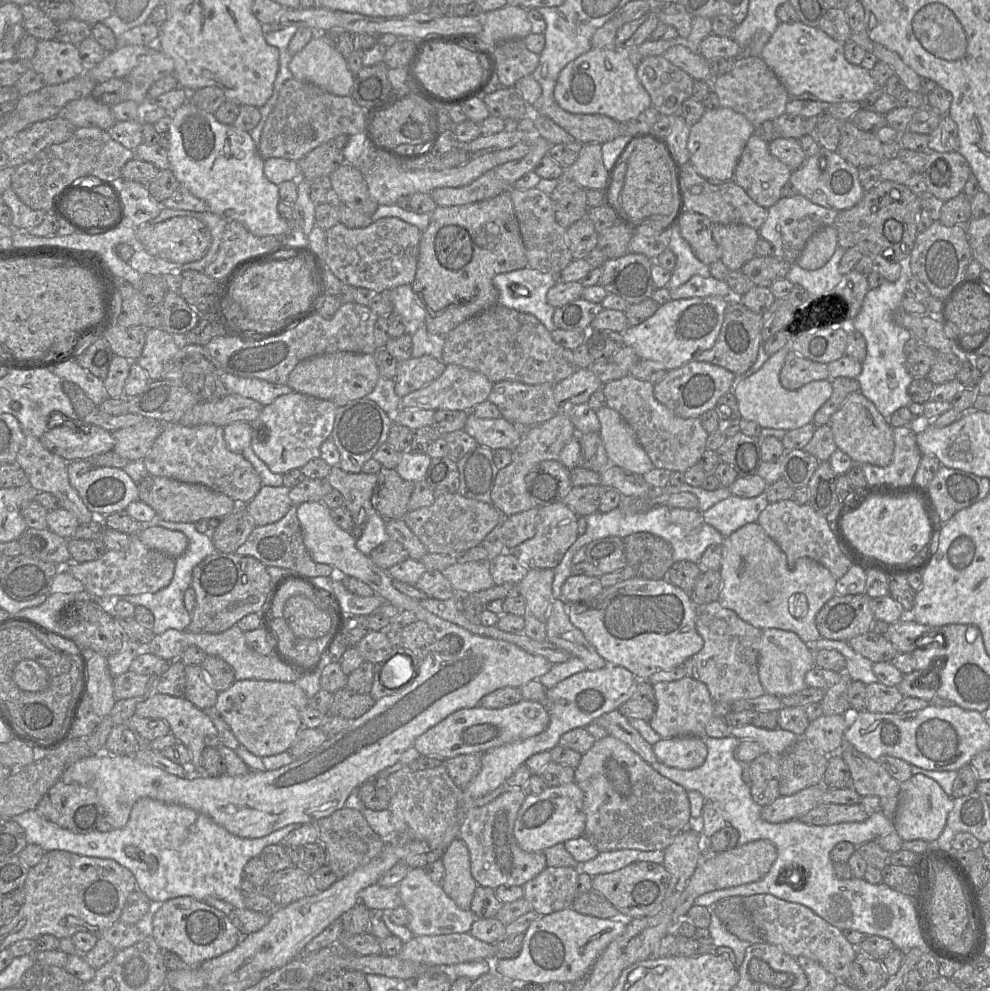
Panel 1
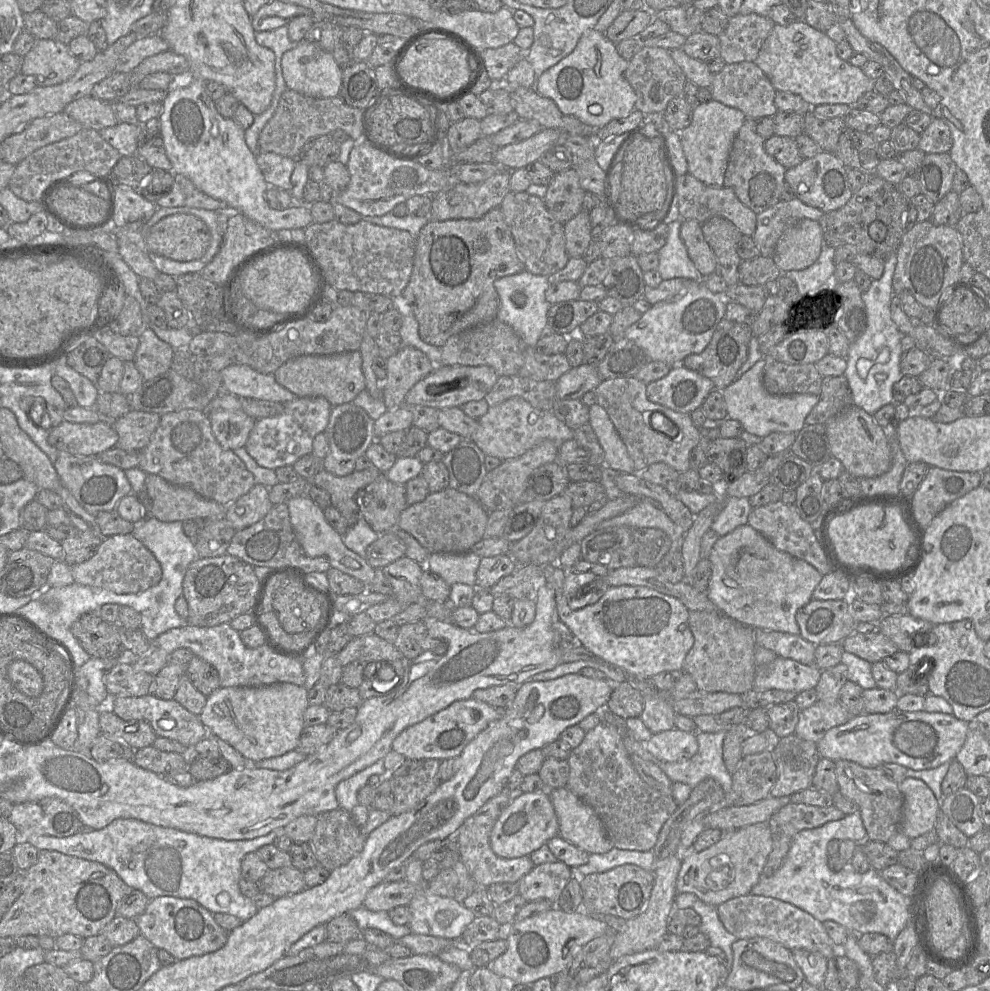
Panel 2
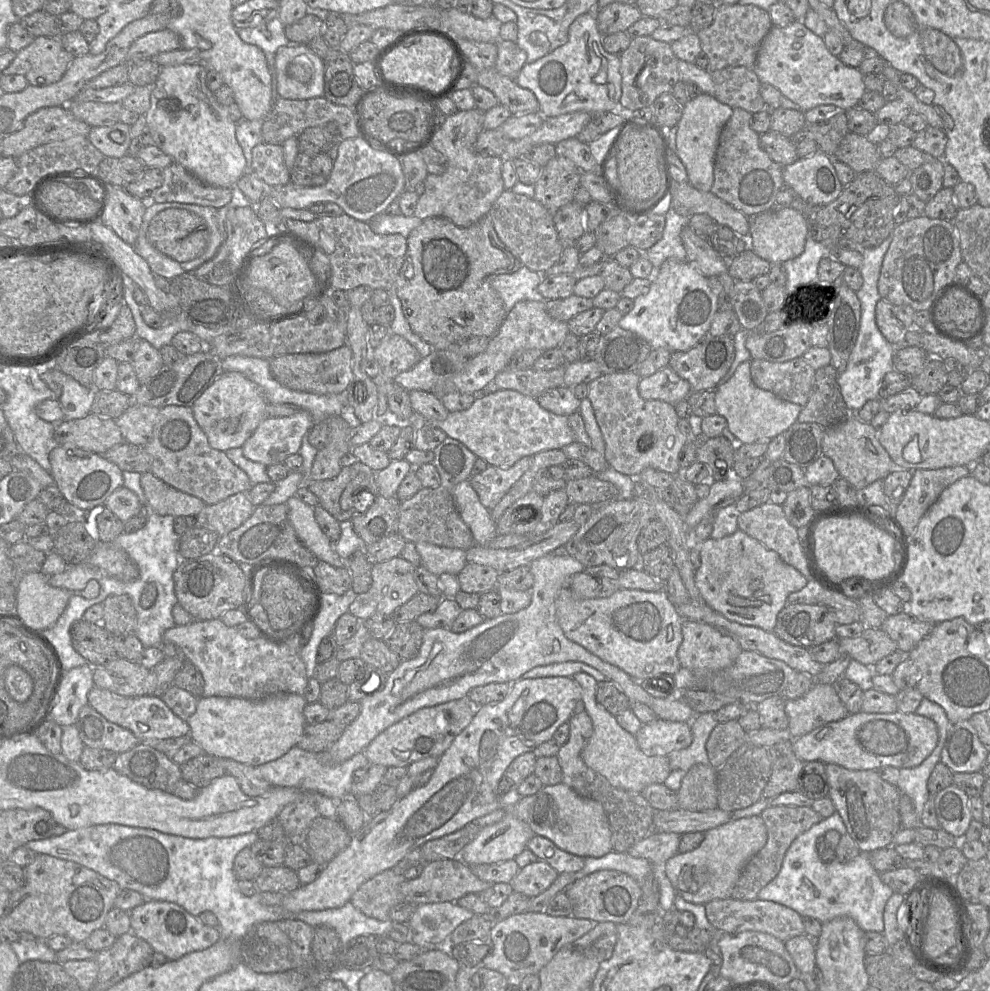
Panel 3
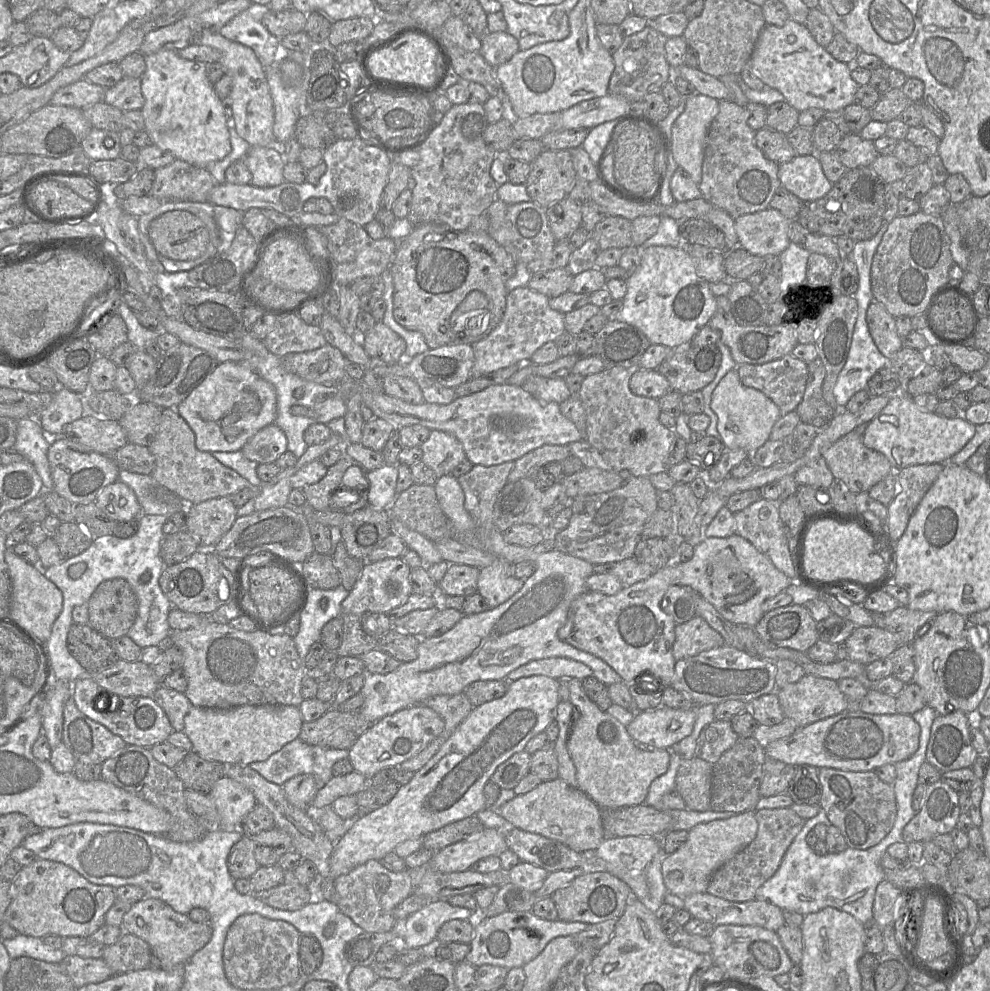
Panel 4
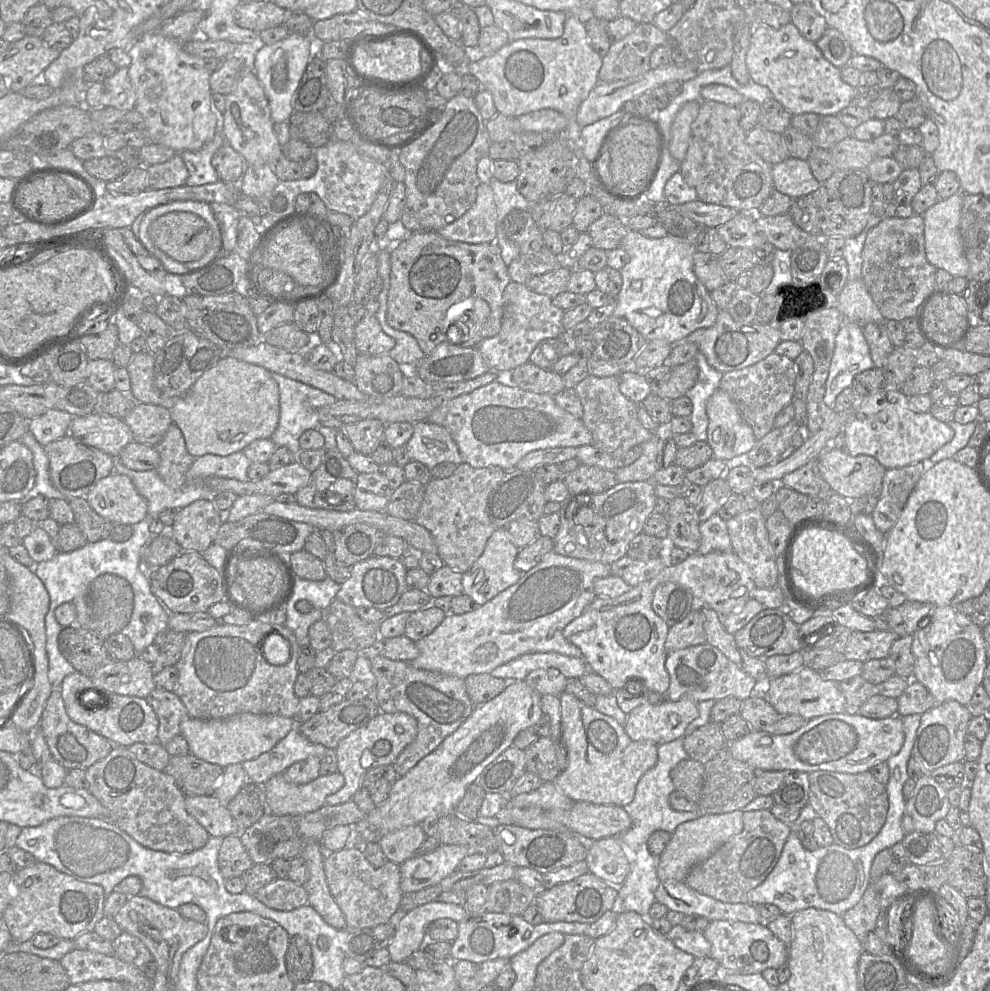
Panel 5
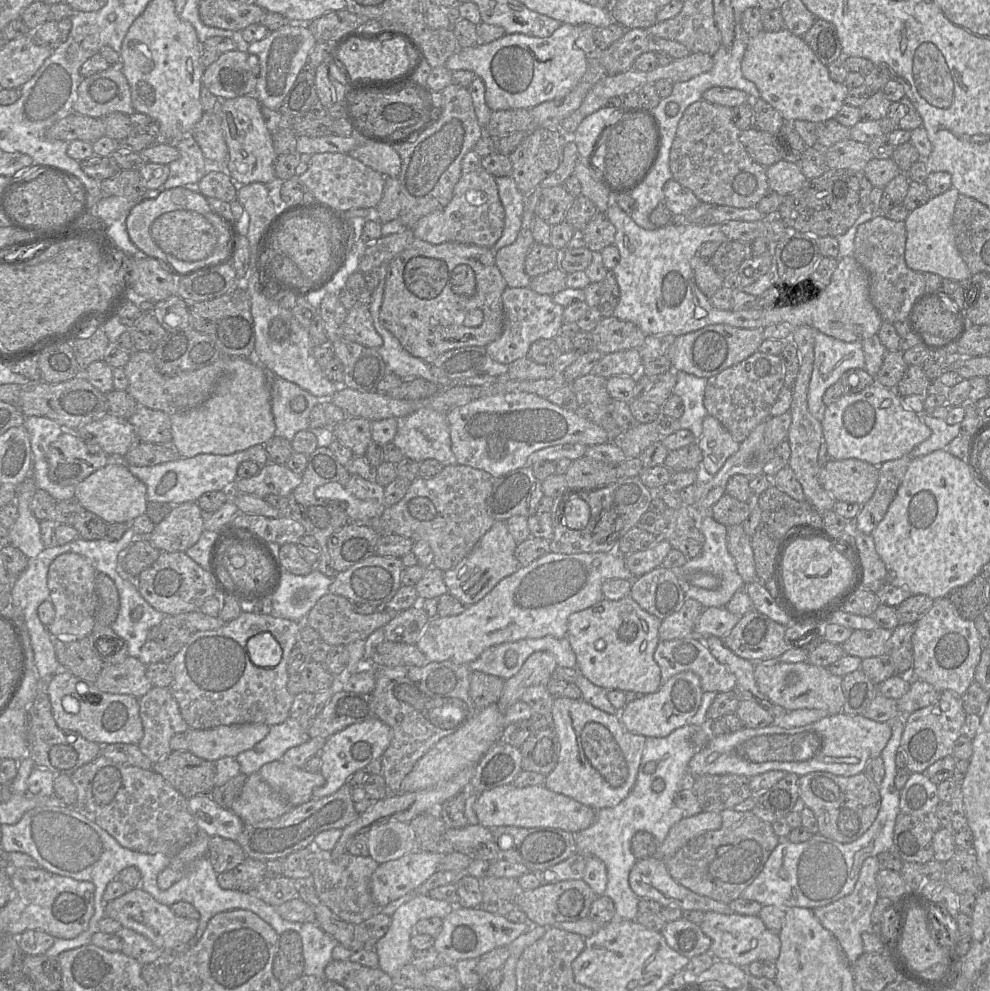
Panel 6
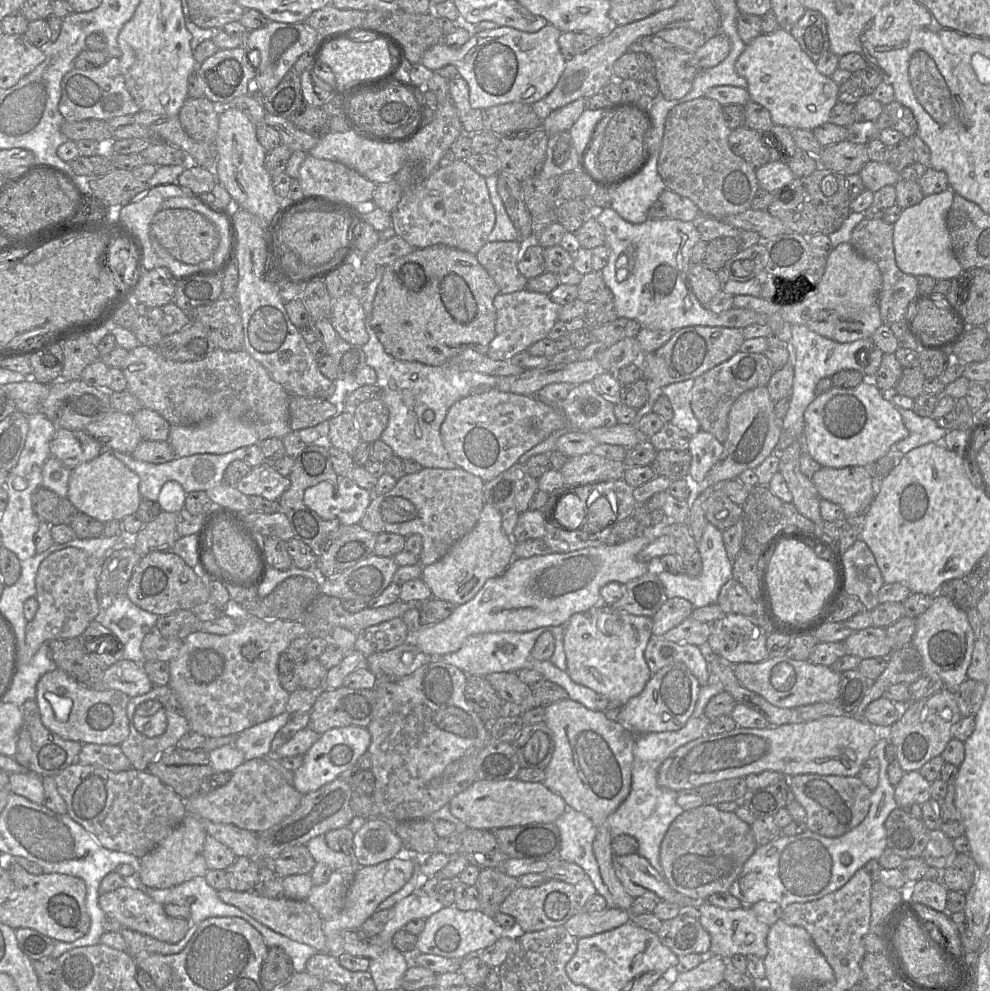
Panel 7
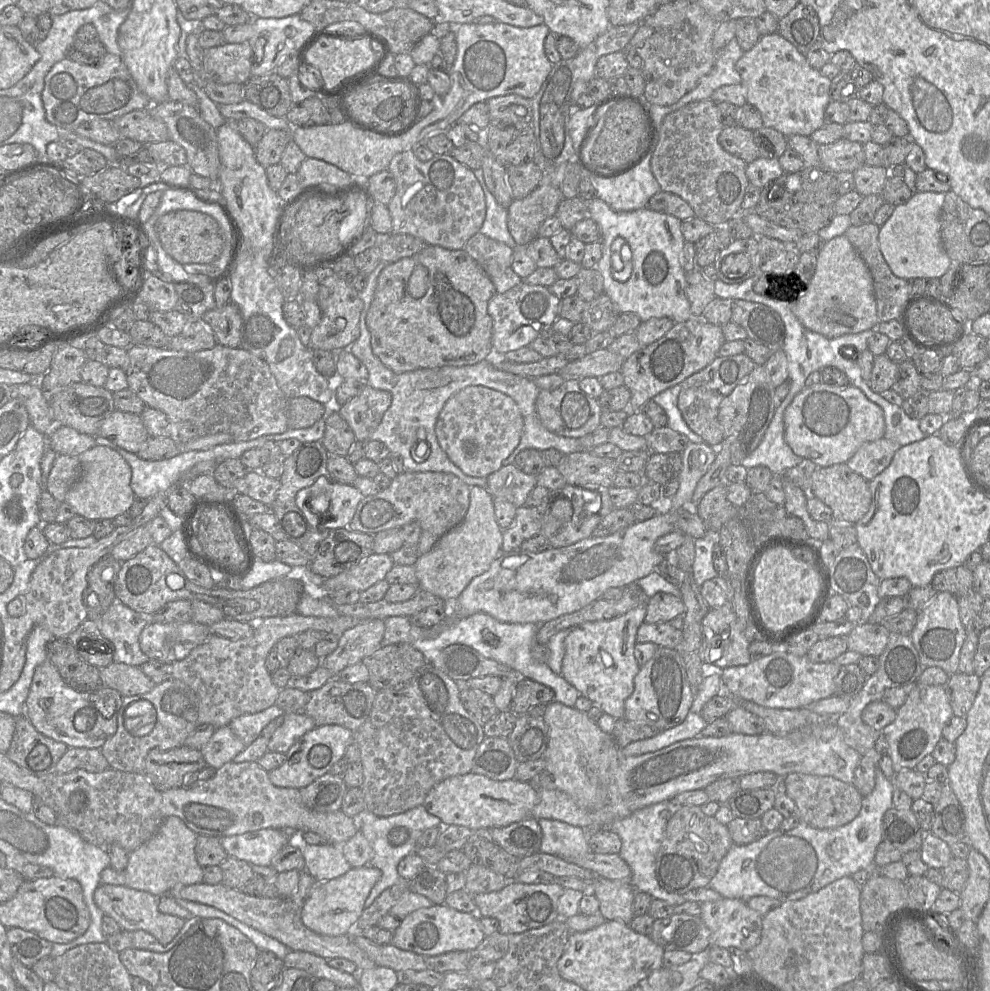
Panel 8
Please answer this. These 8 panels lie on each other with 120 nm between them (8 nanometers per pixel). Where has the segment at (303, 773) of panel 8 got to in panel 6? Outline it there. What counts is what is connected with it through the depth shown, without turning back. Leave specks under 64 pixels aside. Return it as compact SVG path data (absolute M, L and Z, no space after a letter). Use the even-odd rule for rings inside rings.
M377 717L352 724L328 737L319 753L321 758L320 773L326 781L323 786L313 790L313 798L322 798L335 793L347 783L348 778L353 773L365 769L373 760L381 759L381 756L390 744L390 740L390 727Z

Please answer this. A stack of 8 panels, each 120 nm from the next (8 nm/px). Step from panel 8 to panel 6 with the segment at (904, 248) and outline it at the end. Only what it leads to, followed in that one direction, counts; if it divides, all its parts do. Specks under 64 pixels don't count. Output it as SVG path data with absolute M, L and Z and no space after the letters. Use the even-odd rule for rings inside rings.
M951 187L909 212L904 221L906 227L905 262L911 270L919 273L934 273L954 281L966 280L971 276L954 238L953 214L958 197L958 190Z

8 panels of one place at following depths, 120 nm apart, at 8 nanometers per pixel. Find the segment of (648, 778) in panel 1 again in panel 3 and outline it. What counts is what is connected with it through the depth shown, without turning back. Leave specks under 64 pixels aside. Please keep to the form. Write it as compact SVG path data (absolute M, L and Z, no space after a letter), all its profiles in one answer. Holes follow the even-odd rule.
M580 701L575 707L574 714L567 722L569 738L565 744L560 746L557 754L562 768L562 783L578 794L602 805L611 829L612 850L619 853L628 853L633 845L653 833L653 814L658 810L650 806L642 793L612 786L604 776L593 771L584 763L581 752L593 733L593 725L590 717L583 710L584 705Z

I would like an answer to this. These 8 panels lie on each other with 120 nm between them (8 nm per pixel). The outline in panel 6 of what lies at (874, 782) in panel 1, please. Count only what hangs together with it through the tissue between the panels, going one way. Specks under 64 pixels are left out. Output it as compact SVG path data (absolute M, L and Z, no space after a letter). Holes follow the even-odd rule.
M811 772L799 777L799 798L811 809L818 824L818 834L840 843L860 838L874 823L881 807L881 795L867 775L843 777L827 772Z

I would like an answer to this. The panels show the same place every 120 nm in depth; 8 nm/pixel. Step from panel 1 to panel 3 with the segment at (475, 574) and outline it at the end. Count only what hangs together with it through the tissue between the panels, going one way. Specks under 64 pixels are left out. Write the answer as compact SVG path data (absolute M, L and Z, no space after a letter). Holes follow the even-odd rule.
M417 542L415 545L421 556L422 566L436 576L443 573L457 576L468 563L466 550L438 546L428 542Z

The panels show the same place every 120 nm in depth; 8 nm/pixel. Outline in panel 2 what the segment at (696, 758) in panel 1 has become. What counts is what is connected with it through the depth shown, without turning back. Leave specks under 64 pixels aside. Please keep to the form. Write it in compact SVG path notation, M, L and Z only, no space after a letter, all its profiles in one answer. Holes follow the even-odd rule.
M676 728L653 734L644 746L659 762L688 759L698 751L696 734Z

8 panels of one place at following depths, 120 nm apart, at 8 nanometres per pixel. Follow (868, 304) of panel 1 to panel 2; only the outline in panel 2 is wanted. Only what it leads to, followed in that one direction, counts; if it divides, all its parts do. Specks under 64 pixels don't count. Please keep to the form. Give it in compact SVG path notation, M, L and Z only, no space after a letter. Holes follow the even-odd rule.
M892 255L884 263L881 278L873 280L869 289L862 293L866 308L866 328L864 333L851 343L846 357L844 372L852 392L853 405L874 415L881 407L894 403L893 385L903 374L900 369L902 357L901 340L904 336L891 318L890 303L893 297L892 278L897 263Z

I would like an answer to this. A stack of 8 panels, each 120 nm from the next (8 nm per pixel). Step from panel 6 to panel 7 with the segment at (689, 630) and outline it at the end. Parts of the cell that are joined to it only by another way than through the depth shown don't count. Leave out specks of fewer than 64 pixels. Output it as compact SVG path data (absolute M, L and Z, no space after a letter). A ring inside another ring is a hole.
M668 598L652 617L652 635L661 636L689 618L694 606L683 598Z

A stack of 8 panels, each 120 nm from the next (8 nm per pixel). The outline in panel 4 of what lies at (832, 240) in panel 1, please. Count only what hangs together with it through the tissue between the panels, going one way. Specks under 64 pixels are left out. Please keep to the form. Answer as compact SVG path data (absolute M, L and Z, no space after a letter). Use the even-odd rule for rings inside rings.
M768 208L735 219L738 246L759 257L779 256L790 245L791 221Z

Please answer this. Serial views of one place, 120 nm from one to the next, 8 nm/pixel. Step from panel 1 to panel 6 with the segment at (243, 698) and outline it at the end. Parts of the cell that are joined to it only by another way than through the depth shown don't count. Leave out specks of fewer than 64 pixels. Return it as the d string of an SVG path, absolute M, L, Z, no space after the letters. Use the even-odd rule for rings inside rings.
M262 723L222 725L210 729L188 729L189 751L205 760L236 757L266 737L270 726Z

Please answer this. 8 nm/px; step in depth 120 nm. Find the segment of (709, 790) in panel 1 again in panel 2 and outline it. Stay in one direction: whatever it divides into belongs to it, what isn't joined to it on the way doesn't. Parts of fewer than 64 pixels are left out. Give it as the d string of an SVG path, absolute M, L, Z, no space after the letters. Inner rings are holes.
M697 732L697 753L688 759L658 764L669 779L694 788L702 780L713 778L724 791L724 804L729 805L732 789L732 774L723 761L723 741L726 732Z

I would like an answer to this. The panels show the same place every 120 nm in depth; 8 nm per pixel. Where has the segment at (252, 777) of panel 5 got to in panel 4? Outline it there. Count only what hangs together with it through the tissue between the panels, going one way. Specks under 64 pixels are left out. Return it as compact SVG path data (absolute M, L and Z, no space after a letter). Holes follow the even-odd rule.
M298 737L268 759L252 762L248 766L269 782L280 786L299 774L318 775L326 784L334 776L333 765L341 759L348 759L348 756L348 749L311 745Z

